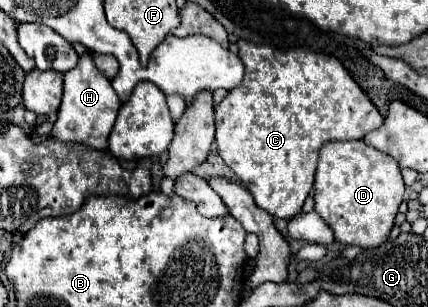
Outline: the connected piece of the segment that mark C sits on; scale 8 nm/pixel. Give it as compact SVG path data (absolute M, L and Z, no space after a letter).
M239 40L237 44L245 76L241 84L229 90L215 106L215 144L219 156L251 192L259 208L275 218L293 218L301 212L311 192L321 146L335 140L363 138L369 130L383 124L383 116L335 56L301 48L279 50L249 40Z

